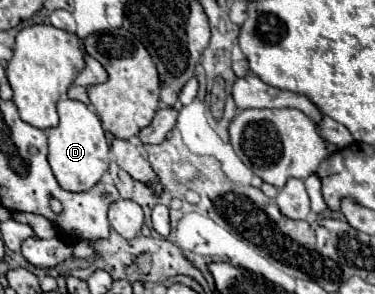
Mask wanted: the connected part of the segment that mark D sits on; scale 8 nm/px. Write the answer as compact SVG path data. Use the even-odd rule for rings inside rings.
M61 99L57 103L59 125L47 129L49 139L49 165L57 183L67 191L89 191L95 183L101 181L103 173L109 169L109 143L105 131L95 111L85 103L75 99Z

